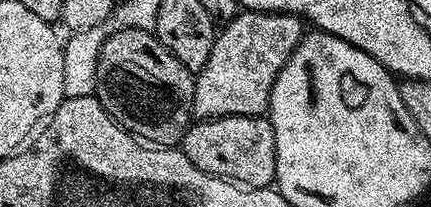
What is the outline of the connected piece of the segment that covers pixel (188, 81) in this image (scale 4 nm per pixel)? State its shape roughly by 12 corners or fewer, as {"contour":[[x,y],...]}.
{"contour":[[148,30],[96,63],[98,102],[122,128],[174,147],[195,74]]}

